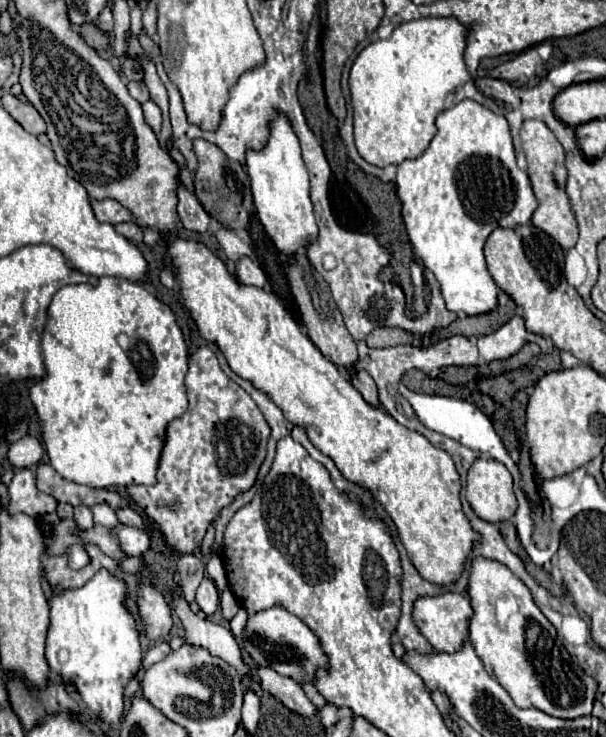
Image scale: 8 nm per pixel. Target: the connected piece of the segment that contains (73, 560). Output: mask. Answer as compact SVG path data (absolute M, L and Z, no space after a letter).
M82 544L72 546L72 548L68 548L66 552L68 552L68 564L70 564L70 568L82 568L82 566L86 566L88 560L90 560L88 554L84 552L84 546L82 546Z

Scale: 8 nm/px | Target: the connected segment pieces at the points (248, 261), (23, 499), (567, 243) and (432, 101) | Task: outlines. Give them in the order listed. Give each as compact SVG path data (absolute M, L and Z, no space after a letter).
M242 258L238 262L238 280L250 286L265 286L268 283L267 274L258 261L253 258Z
M28 468L14 474L12 482L8 484L8 504L6 504L6 512L10 516L20 512L24 514L32 512L34 516L42 516L42 514L54 512L56 506L58 502L52 496L36 488L34 474Z
M526 120L522 124L522 148L526 152L528 160L528 176L532 182L534 196L538 200L538 208L532 216L532 224L546 234L550 234L564 250L570 250L578 240L578 226L576 218L572 216L568 196L564 192L566 188L566 166L564 166L564 150L562 144L556 140L556 136L550 132L550 128L540 120Z
M420 18L400 24L390 38L376 40L358 54L350 70L350 96L354 106L356 148L368 164L386 168L424 154L436 134L434 120L442 112L446 96L470 80L464 64L464 46L466 30L456 18Z

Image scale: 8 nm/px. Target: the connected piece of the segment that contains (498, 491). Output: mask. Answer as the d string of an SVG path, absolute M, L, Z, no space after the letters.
M478 458L468 470L466 498L472 510L486 522L510 520L518 508L512 474L492 458Z

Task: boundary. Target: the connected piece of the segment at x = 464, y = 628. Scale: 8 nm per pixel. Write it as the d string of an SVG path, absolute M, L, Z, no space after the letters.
M442 594L442 596L434 596L434 598L420 598L414 604L414 622L418 624L420 632L428 638L428 642L434 646L436 652L458 652L462 648L462 644L468 640L468 630L470 630L470 618L474 616L470 600L462 594Z

